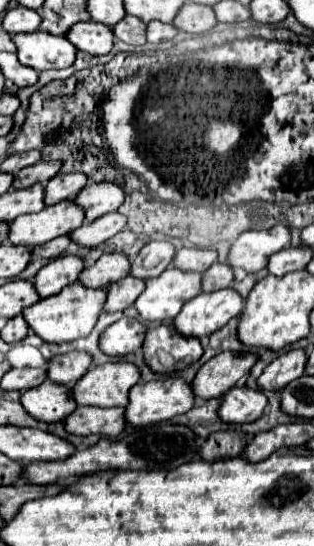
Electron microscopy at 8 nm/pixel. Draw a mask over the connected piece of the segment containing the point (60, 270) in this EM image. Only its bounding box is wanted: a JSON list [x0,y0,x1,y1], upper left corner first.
[33,256,85,298]

